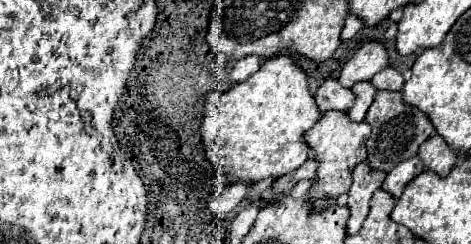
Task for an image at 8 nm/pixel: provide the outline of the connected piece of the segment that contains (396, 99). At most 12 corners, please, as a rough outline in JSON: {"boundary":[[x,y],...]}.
{"boundary":[[378,90],[364,118],[374,170],[418,154],[434,126],[402,92]]}

